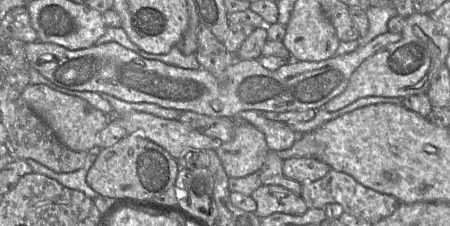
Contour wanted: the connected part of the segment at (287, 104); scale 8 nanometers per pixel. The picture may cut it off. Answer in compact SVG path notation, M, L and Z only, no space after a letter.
M401 33L378 35L354 51L322 61L290 60L276 70L264 68L259 60L239 59L227 69L227 81L219 83L206 69L183 69L146 59L115 42L69 50L39 40L25 44L30 66L51 82L73 90L105 93L129 103L153 103L178 111L192 111L210 117L235 118L242 111L284 113L323 108L346 88L355 69L367 58L398 42Z

